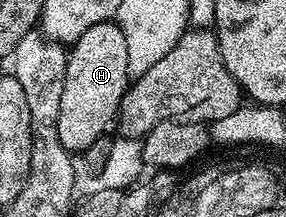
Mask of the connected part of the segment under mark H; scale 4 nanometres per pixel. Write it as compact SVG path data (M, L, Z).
M107 20L106 22L98 22L98 26L90 26L90 30L86 30L86 34L82 34L82 38L78 38L75 44L71 45L68 65L66 66L66 86L62 90L62 102L58 102L58 132L62 138L62 146L66 146L66 150L73 154L83 154L93 142L98 142L98 138L102 138L109 131L108 127L113 127L114 121L117 119L120 111L120 103L125 92L130 87L130 77L128 74L128 63L126 62L126 38L122 35L122 30L115 22Z

